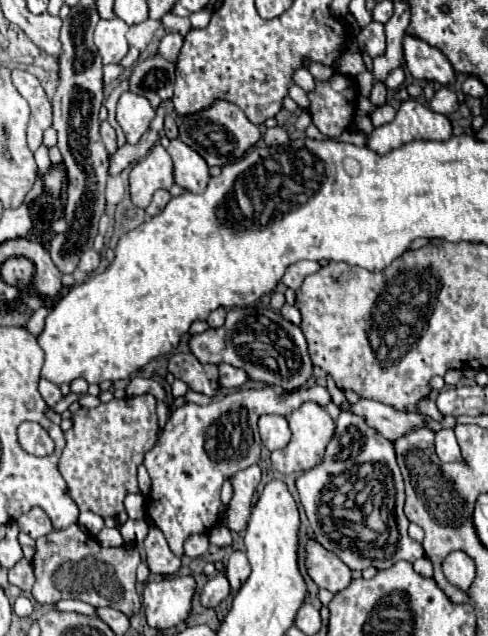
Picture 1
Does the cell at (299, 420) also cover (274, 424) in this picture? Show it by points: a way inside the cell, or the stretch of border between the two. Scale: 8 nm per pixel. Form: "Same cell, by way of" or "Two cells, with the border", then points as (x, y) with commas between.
Two cells, with the border (271, 452), (275, 451), (276, 449), (283, 449), (290, 442), (291, 429), (288, 425), (287, 416)

